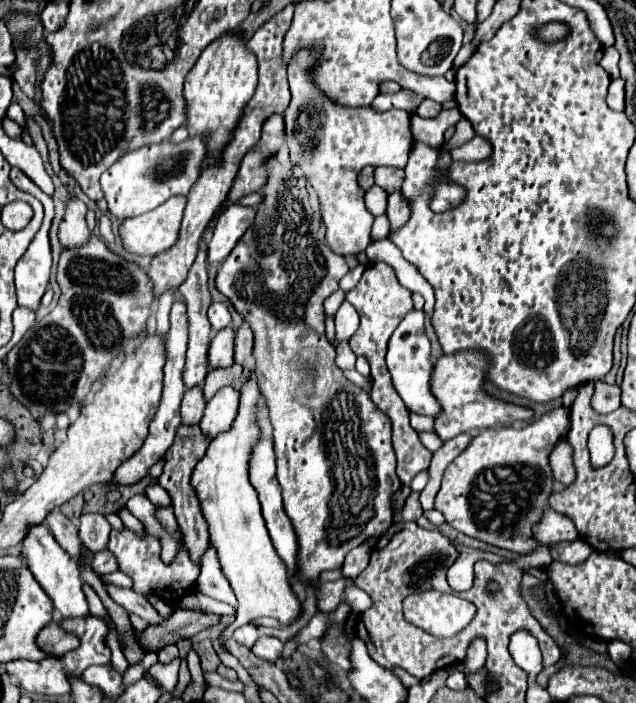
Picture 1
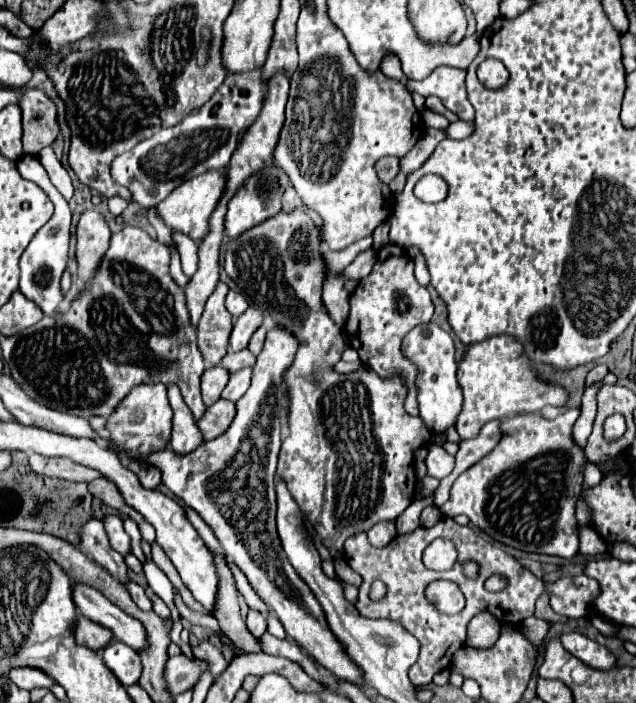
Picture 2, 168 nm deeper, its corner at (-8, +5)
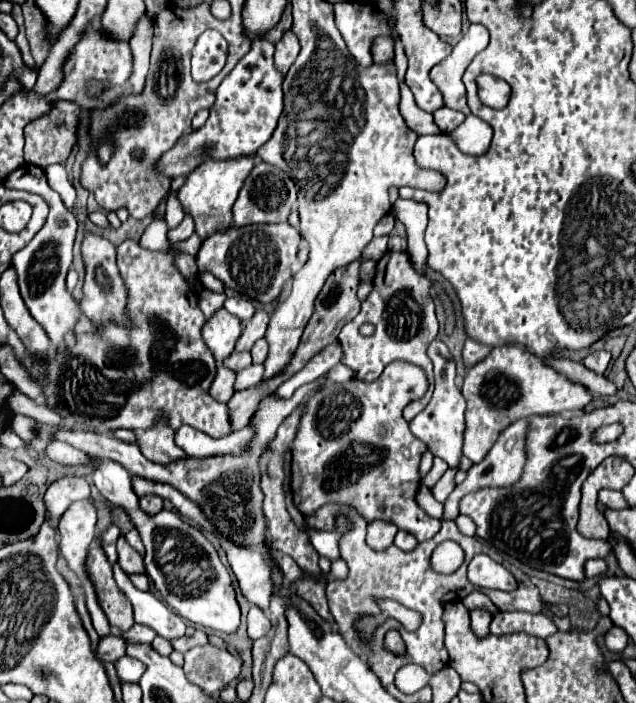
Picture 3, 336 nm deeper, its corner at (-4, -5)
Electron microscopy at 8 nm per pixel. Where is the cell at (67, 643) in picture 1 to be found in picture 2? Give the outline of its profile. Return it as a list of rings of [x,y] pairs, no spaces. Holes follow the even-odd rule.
[[[78,616],[78,622],[74,626],[74,634],[76,634],[76,644],[80,642],[80,646],[98,650],[98,648],[106,648],[108,642],[112,640],[112,632],[96,622],[90,622],[84,616]]]

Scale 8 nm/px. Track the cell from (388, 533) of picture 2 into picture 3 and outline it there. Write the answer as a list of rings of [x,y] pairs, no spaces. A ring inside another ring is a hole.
[[[372,520],[368,524],[368,536],[366,536],[366,540],[368,540],[368,544],[372,548],[384,550],[384,548],[388,548],[388,546],[394,544],[396,532],[398,532],[396,524],[386,522],[386,520]]]

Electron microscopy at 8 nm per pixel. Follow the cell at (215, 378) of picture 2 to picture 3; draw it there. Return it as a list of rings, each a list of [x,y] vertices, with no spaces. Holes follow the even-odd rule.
[[[220,364],[218,374],[210,388],[212,396],[216,396],[216,400],[220,400],[220,402],[228,402],[234,396],[234,380],[236,380],[236,372]]]

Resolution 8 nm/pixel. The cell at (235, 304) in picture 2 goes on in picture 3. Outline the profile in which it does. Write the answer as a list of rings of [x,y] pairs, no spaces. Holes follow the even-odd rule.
[[[244,296],[228,298],[226,304],[224,304],[224,308],[226,308],[230,314],[238,316],[242,322],[246,322],[246,320],[248,320],[250,316],[254,316],[254,312],[256,312],[256,306],[252,304],[252,300],[248,300],[248,298],[244,298]]]

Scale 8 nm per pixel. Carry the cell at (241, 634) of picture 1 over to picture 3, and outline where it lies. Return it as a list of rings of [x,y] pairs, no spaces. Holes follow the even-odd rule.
[[[252,606],[250,612],[248,612],[248,636],[250,636],[252,640],[258,640],[258,638],[264,636],[270,628],[272,628],[270,618],[268,618],[258,606]]]

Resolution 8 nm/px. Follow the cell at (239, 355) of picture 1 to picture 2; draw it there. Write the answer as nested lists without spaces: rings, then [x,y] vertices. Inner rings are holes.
[[[260,326],[260,328],[252,334],[250,344],[248,344],[248,350],[250,350],[254,356],[260,354],[260,350],[262,350],[262,346],[264,346],[264,338],[266,338],[266,328]]]

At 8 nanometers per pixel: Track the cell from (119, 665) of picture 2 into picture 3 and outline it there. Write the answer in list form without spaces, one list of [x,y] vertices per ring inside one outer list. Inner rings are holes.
[[[130,656],[120,658],[114,666],[116,666],[116,672],[118,672],[118,678],[122,682],[132,682],[132,684],[138,684],[140,676],[146,672],[144,662],[140,662],[136,658],[130,658]]]

